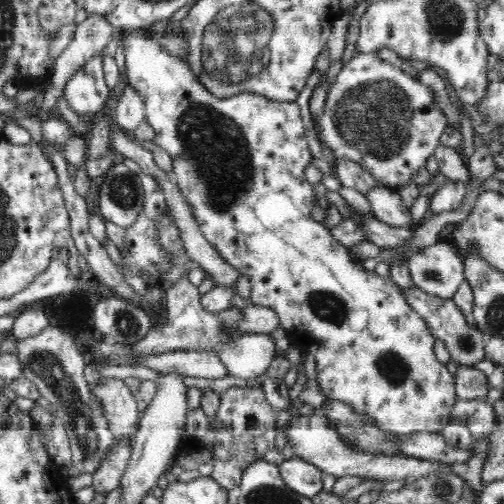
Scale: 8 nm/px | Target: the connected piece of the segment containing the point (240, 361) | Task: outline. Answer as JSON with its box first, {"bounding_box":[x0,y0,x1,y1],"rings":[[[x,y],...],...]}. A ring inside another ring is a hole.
{"bounding_box":[218,334,277,378],"rings":[[[244,334],[218,349],[232,376],[254,378],[264,374],[277,352],[269,334]]]}

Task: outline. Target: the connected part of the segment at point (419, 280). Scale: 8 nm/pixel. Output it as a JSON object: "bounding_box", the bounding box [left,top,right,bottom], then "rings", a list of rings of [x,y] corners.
{"bounding_box":[407,241,465,299],"rings":[[[438,241],[412,254],[407,264],[414,286],[451,299],[465,281],[463,258],[450,242]]]}

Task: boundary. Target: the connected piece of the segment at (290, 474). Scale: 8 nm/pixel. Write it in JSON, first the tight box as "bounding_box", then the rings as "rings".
{"bounding_box":[279,455,326,500],"rings":[[[295,455],[279,466],[279,472],[284,483],[299,495],[306,496],[311,500],[322,492],[326,474],[316,465],[312,465]]]}

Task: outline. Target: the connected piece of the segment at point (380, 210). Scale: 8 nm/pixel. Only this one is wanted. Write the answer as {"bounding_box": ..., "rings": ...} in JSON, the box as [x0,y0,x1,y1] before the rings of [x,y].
{"bounding_box":[364,185,415,227],"rings":[[[383,185],[374,186],[368,194],[364,194],[370,201],[372,214],[380,222],[390,226],[412,227],[415,222],[412,219],[410,208],[402,200],[396,189]]]}

